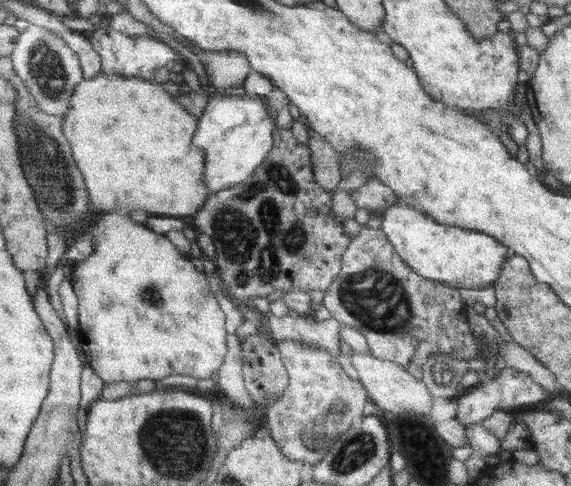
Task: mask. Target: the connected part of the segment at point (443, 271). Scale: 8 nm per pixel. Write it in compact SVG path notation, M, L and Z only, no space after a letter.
M401 202L393 203L381 213L381 231L400 259L422 278L455 289L483 289L499 277L506 262L507 247L491 235L436 223L427 213Z

